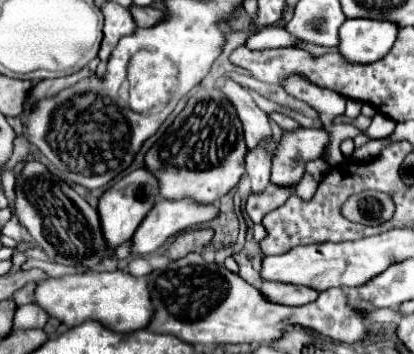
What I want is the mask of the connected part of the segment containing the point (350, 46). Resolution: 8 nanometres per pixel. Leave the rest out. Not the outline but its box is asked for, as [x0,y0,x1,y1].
[338,18,398,64]

